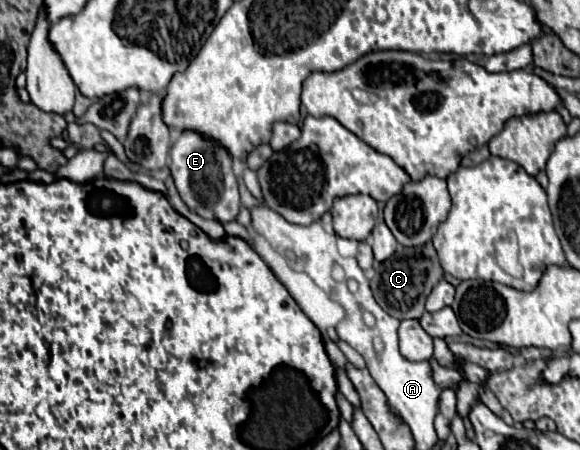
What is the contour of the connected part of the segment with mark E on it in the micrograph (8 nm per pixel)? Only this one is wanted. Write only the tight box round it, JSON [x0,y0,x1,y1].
[169,130,239,222]

